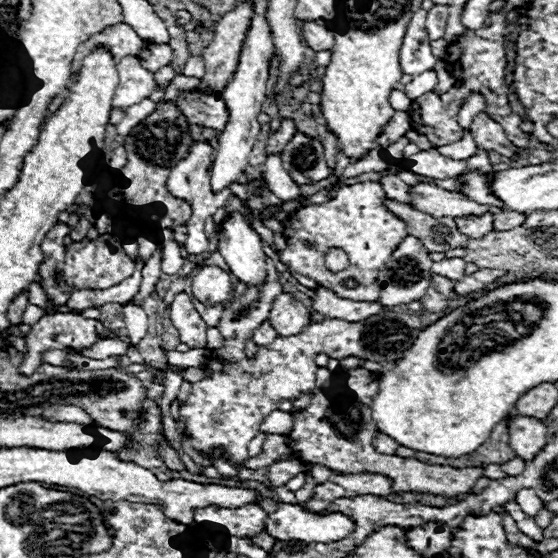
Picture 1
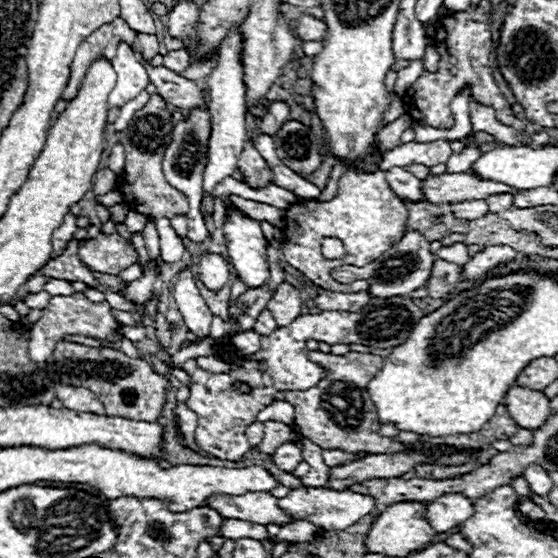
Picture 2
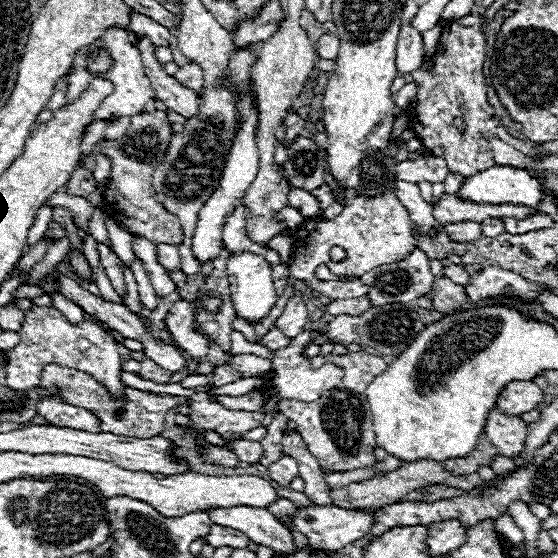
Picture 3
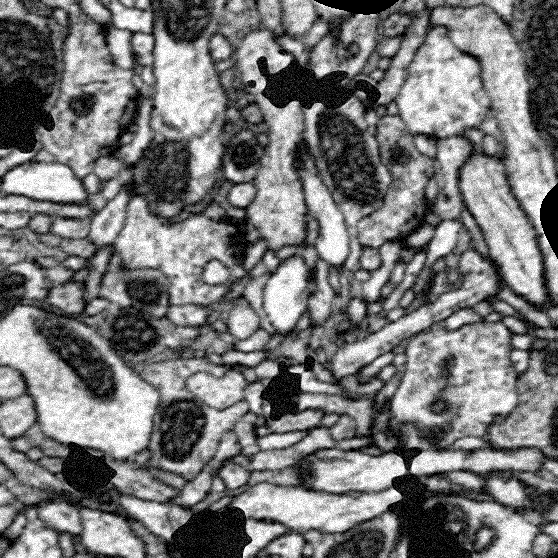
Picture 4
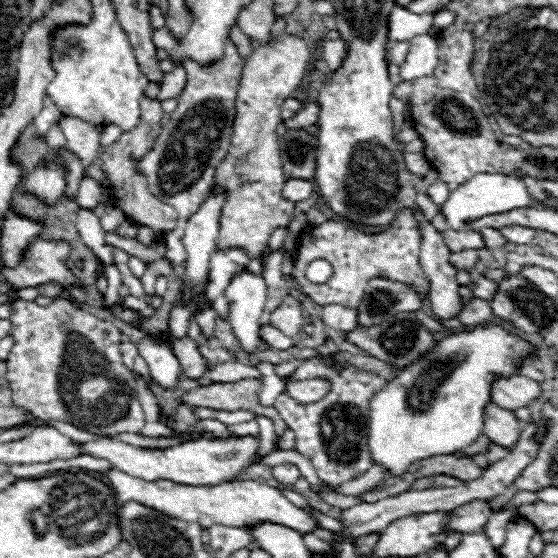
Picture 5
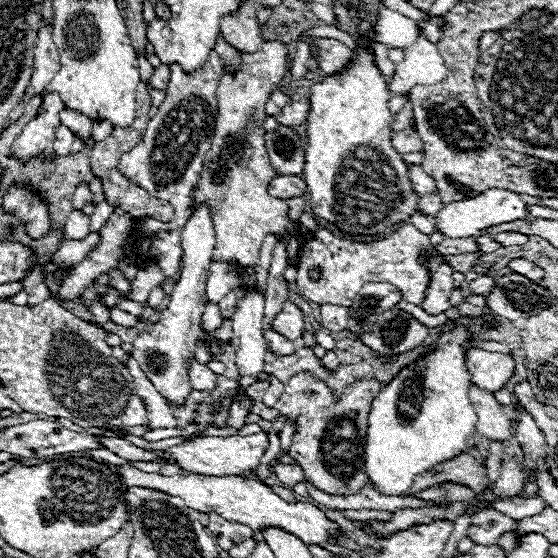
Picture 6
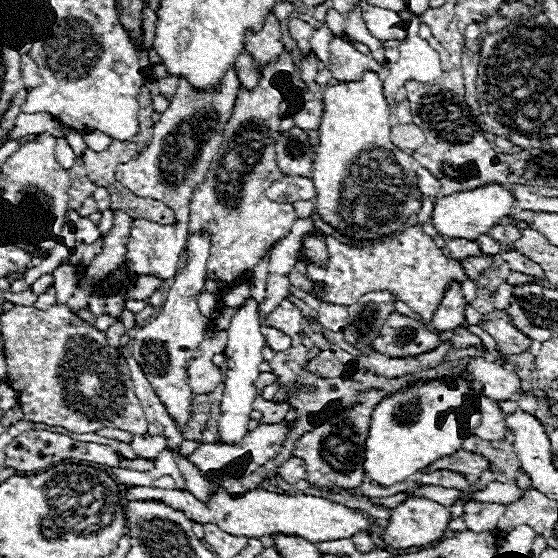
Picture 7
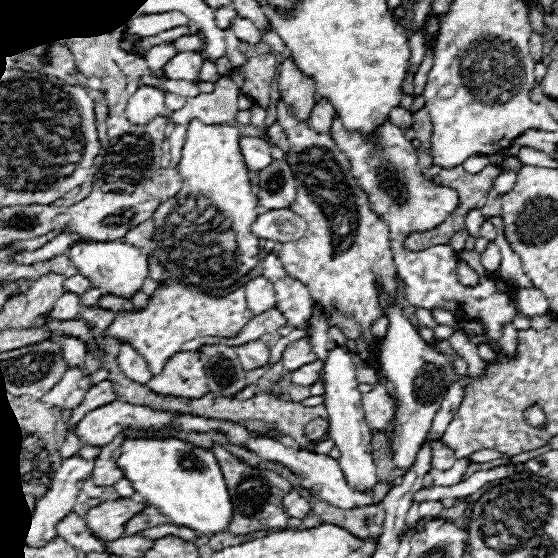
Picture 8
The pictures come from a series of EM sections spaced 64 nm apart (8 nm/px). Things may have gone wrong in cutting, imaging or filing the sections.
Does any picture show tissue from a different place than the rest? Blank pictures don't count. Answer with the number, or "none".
none

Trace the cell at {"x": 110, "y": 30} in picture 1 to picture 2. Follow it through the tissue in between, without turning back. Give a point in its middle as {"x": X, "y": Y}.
{"x": 107, "y": 40}

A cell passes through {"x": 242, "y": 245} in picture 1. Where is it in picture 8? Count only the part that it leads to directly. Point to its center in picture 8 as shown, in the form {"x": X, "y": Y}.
{"x": 348, "y": 428}

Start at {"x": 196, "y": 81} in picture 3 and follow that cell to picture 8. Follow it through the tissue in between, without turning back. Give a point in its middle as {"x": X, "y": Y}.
{"x": 399, "y": 118}

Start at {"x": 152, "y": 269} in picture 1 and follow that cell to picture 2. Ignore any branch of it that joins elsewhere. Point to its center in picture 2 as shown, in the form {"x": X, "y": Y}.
{"x": 137, "y": 292}

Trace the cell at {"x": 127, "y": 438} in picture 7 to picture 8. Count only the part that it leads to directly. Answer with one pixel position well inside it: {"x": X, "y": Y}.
{"x": 486, "y": 455}

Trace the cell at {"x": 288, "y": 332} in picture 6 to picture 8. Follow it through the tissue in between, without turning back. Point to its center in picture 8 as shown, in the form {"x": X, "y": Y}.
{"x": 296, "y": 353}

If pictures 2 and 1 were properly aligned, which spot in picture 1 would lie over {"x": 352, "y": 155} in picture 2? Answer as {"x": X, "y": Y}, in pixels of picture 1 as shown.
{"x": 355, "y": 164}

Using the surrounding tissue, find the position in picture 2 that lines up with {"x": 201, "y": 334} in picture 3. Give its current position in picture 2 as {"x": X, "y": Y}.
{"x": 202, "y": 304}

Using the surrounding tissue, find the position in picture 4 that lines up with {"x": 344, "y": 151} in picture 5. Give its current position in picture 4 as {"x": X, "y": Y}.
{"x": 196, "y": 150}

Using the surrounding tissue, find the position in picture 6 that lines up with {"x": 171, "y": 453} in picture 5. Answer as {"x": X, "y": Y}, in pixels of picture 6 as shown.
{"x": 173, "y": 445}

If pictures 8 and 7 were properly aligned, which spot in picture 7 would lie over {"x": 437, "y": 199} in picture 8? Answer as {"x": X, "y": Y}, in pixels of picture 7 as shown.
{"x": 134, "y": 174}

